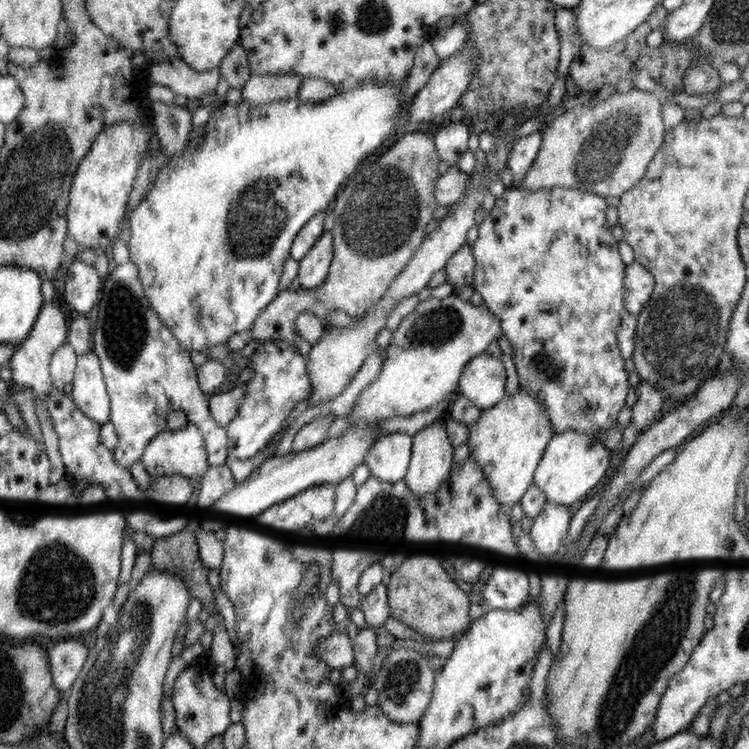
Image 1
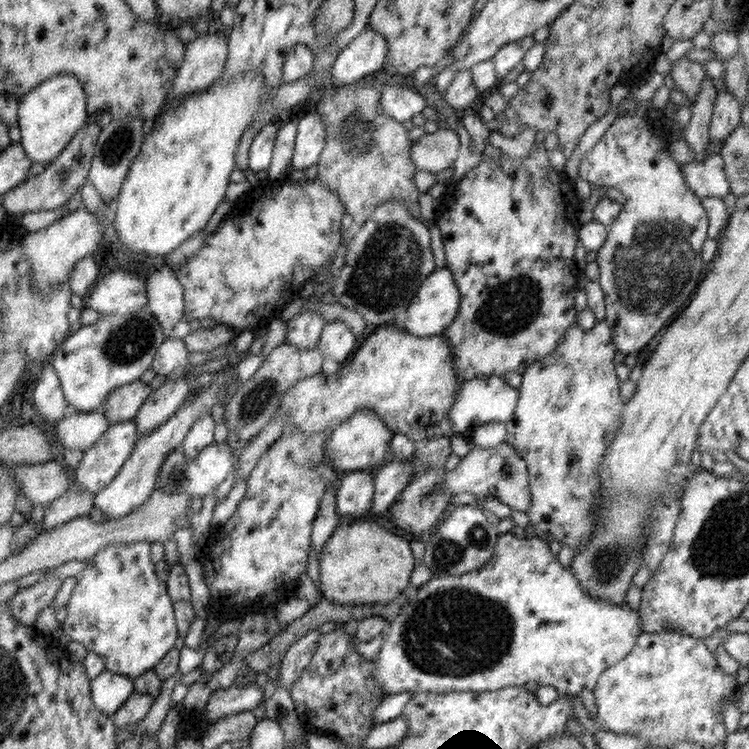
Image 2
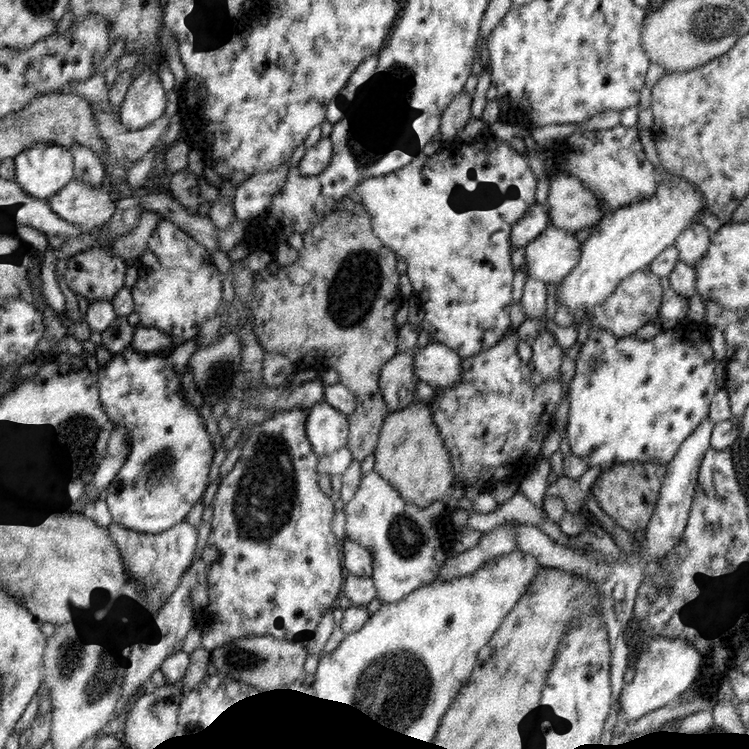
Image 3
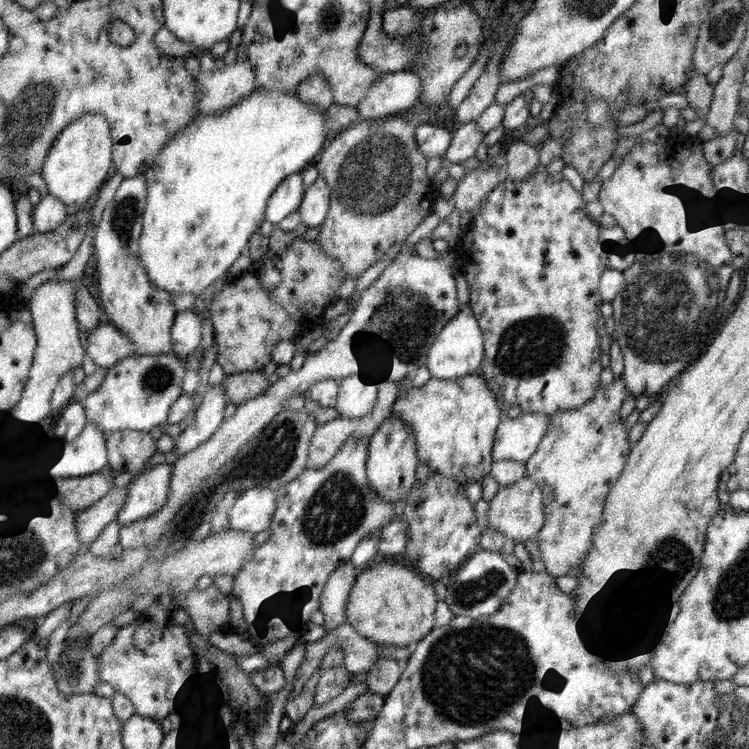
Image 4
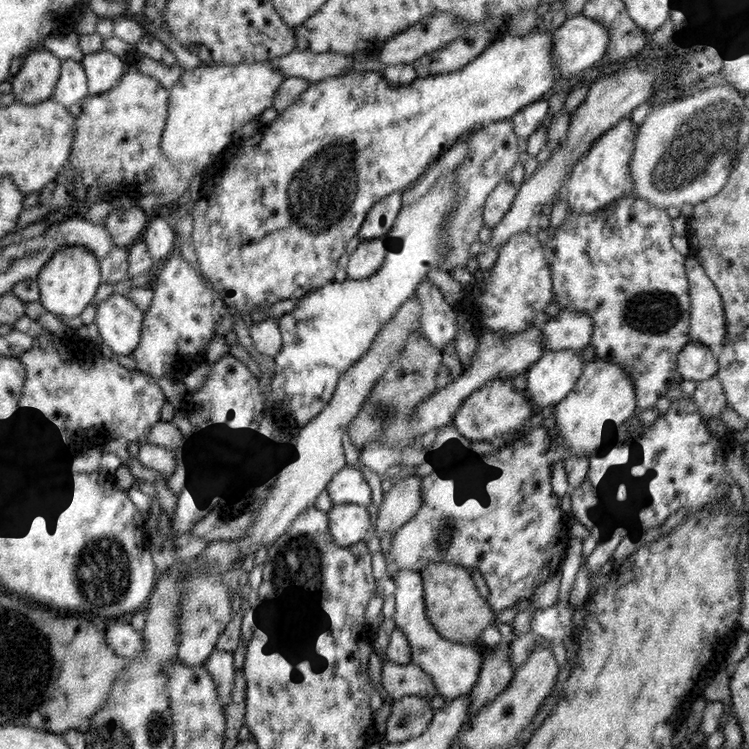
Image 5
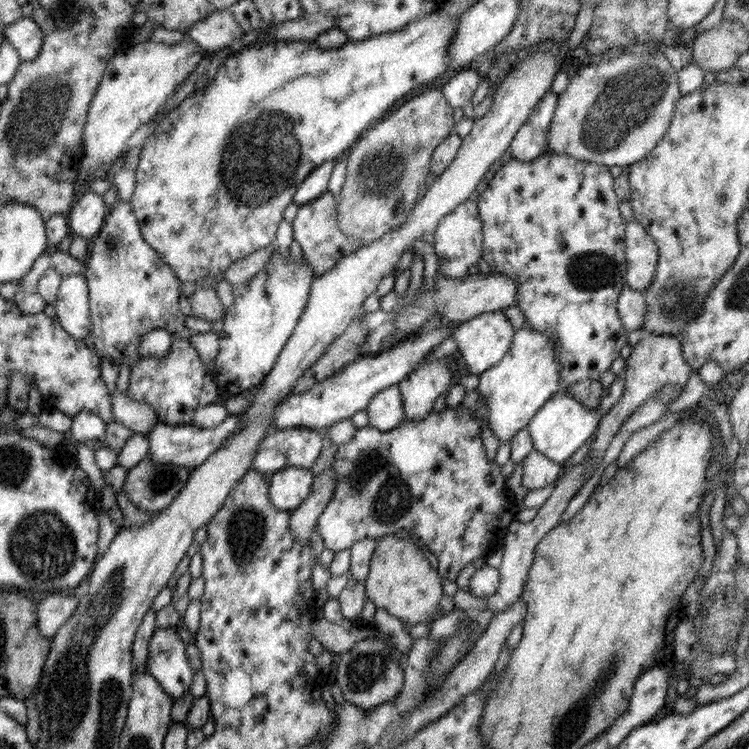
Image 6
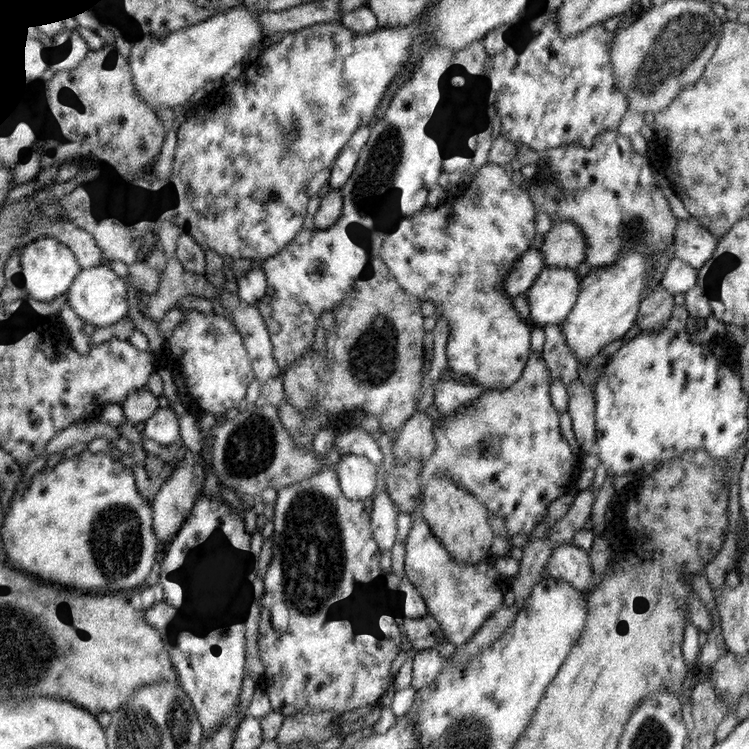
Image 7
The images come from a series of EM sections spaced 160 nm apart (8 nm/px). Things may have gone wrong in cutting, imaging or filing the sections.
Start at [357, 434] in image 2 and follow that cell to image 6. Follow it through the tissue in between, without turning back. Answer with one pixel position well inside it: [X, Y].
[423, 387]

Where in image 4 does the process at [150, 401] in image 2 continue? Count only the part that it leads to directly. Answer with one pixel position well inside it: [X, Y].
[209, 419]

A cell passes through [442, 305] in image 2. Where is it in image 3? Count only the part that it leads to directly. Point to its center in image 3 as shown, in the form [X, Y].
[550, 257]

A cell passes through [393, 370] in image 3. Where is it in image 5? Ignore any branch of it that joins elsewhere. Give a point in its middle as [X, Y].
[401, 505]

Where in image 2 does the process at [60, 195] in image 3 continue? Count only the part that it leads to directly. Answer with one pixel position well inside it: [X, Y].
[119, 293]

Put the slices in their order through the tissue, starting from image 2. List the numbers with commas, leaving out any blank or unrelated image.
2, 4, 1, 6, 5, 7, 3

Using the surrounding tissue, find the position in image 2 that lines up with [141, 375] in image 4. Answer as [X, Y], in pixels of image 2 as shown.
[125, 325]

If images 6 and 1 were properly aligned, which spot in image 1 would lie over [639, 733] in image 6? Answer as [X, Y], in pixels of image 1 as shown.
[674, 738]

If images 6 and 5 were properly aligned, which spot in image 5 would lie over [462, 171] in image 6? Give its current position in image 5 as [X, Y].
[520, 213]

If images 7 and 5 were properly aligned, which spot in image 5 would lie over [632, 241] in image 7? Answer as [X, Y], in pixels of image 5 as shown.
[656, 320]

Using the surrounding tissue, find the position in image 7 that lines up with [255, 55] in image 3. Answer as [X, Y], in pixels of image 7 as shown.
[249, 122]

